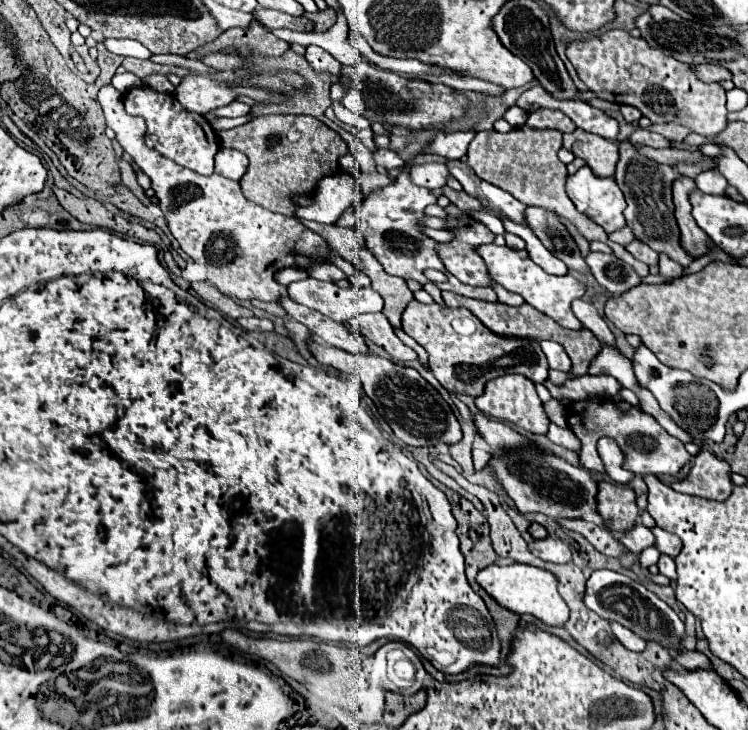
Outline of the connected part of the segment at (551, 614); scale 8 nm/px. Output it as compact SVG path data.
M508 564L508 566L488 566L478 572L476 582L504 608L514 610L518 614L532 614L534 618L550 624L564 626L570 610L558 592L558 578L544 568L536 568L530 564Z

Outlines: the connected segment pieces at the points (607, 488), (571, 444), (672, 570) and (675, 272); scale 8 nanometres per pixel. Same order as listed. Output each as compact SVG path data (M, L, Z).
M602 480L598 482L596 504L598 504L598 514L604 518L608 530L614 536L630 532L636 526L638 506L632 488Z
M550 424L546 436L548 436L554 444L560 444L560 446L564 446L564 448L568 448L568 450L574 450L574 452L580 450L580 440L578 440L578 438L574 436L574 432L568 430L568 428L560 428L560 426L556 426L556 424Z
M660 554L660 558L658 558L658 568L660 568L660 574L668 576L670 580L676 580L676 578L674 578L674 574L676 574L676 566L674 566L674 560L672 560L670 556Z
M660 256L660 274L664 278L680 278L684 272L684 268L680 264L676 264L674 260L670 260L668 256Z

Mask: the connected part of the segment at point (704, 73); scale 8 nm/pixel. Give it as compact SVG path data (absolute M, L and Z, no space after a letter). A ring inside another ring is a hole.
M700 64L694 70L698 72L698 78L706 80L706 82L722 82L722 80L732 78L732 72L728 68L724 68L722 64Z

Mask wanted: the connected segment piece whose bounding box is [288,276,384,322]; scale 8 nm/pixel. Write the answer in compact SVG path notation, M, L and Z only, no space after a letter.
M312 276L292 282L288 294L294 302L330 316L334 322L348 322L356 314L380 312L384 304L382 296L372 288L338 288L332 282L322 282Z

